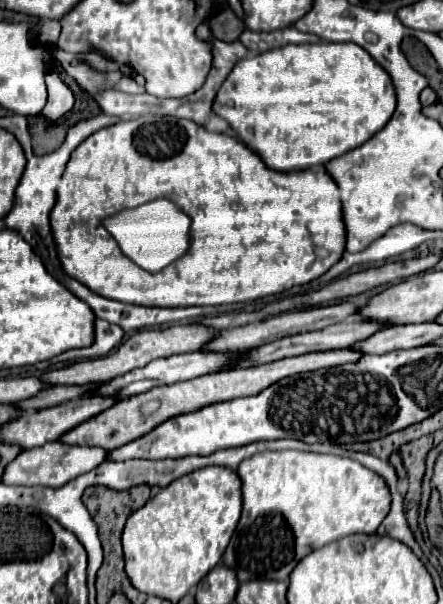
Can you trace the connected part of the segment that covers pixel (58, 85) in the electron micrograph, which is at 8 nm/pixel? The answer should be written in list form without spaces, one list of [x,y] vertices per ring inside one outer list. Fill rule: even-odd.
[[[50,71],[46,75],[46,85],[48,85],[48,103],[42,109],[42,117],[46,117],[48,121],[56,121],[60,119],[66,111],[72,109],[74,105],[74,95],[72,91],[60,81],[60,77]]]

